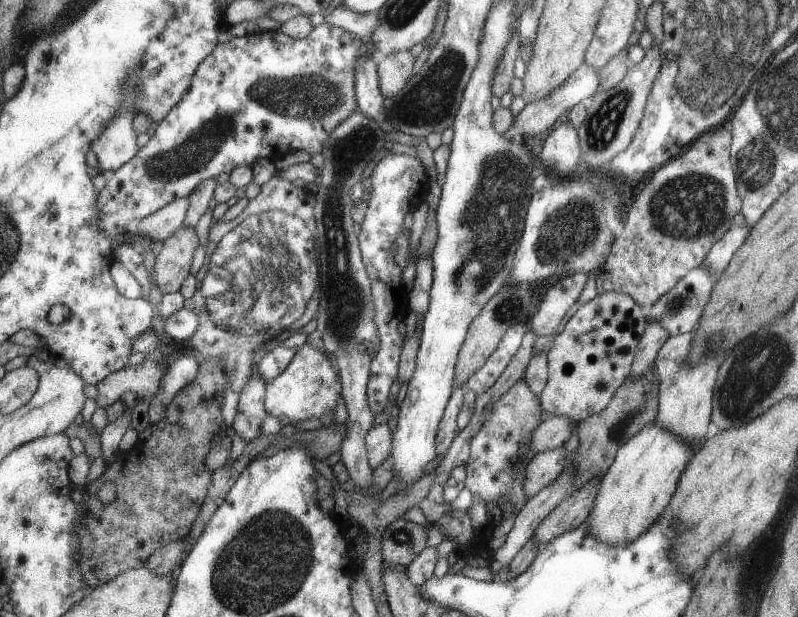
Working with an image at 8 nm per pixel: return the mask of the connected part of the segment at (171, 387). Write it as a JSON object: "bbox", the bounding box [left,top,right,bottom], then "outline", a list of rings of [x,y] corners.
{"bbox":[149,352,200,424],"outline":[[[184,352],[167,368],[158,392],[150,400],[149,416],[152,424],[160,422],[166,416],[166,408],[174,400],[174,396],[197,377],[200,366],[198,363],[194,354]]]}

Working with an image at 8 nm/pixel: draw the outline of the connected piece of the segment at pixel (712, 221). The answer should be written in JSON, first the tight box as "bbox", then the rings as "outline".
{"bbox":[596,126,742,308],"outline":[[[721,126],[718,130],[710,130],[709,132],[702,133],[701,136],[698,137],[698,140],[690,146],[690,150],[686,151],[686,154],[682,154],[680,158],[673,158],[672,161],[666,163],[666,166],[662,166],[660,170],[655,171],[652,178],[650,178],[650,182],[642,188],[642,192],[638,194],[636,201],[631,205],[630,214],[628,214],[628,218],[626,218],[626,224],[624,224],[622,234],[620,234],[618,238],[615,238],[610,256],[606,258],[606,262],[604,262],[601,271],[597,274],[596,286],[598,296],[600,296],[600,293],[604,294],[606,291],[616,291],[630,295],[639,305],[649,308],[654,305],[654,302],[658,301],[658,298],[661,298],[664,294],[668,293],[669,290],[672,290],[674,286],[678,284],[678,281],[684,278],[690,270],[700,267],[705,262],[706,254],[709,254],[710,249],[729,232],[733,223],[732,219],[742,208],[742,198],[740,198],[740,193],[737,189],[736,174],[734,174],[734,167],[732,166],[731,144],[731,128]]]}

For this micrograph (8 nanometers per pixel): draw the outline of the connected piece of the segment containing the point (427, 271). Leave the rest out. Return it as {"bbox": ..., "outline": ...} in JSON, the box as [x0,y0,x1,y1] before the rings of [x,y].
{"bbox":[410,256,433,316],"outline":[[[426,256],[416,260],[416,277],[410,291],[410,310],[418,316],[426,316],[430,306],[430,291],[433,283],[433,264]]]}

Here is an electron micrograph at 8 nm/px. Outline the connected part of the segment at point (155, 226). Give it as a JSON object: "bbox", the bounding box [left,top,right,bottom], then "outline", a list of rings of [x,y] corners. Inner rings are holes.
{"bbox":[133,196,190,245],"outline":[[[189,196],[179,198],[157,210],[156,213],[143,218],[133,230],[133,238],[148,238],[148,240],[152,240],[152,245],[155,243],[161,245],[163,241],[184,225],[190,206],[188,198]]]}

